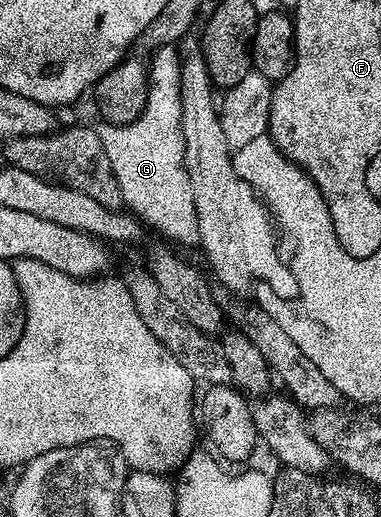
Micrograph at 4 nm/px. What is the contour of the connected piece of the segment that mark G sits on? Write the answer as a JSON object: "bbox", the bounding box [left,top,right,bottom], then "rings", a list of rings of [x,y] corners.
{"bbox":[98,46,199,245],"rings":[[[169,46],[160,48],[152,58],[148,70],[148,97],[140,116],[129,124],[110,124],[107,122],[99,125],[98,131],[106,158],[114,170],[114,178],[119,182],[123,195],[132,205],[131,211],[145,225],[157,228],[164,236],[177,240],[180,244],[199,245],[198,238],[198,210],[194,206],[194,186],[190,186],[190,174],[184,161],[184,139],[182,138],[182,98],[180,97],[180,70],[181,57],[176,56],[177,49]]]}

